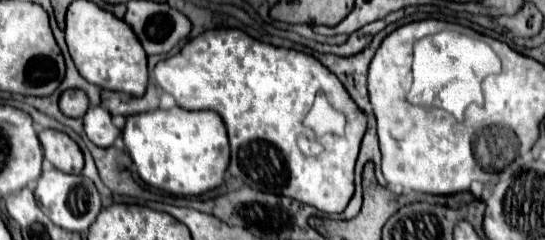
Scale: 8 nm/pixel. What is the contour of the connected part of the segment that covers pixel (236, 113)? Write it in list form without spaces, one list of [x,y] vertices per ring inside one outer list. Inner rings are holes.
[[[210,29],[190,39],[178,55],[160,61],[154,69],[154,77],[160,89],[174,95],[176,103],[182,109],[188,111],[212,109],[224,119],[232,147],[232,159],[228,171],[234,177],[240,177],[246,185],[254,189],[294,197],[296,201],[312,205],[324,213],[342,213],[346,209],[348,201],[354,195],[354,165],[362,135],[366,131],[366,115],[364,111],[358,109],[354,99],[340,85],[338,77],[334,77],[334,73],[322,67],[322,63],[316,61],[312,55],[306,55],[295,49],[260,43],[250,35],[242,33],[240,29]],[[320,89],[324,89],[330,103],[336,109],[340,109],[348,121],[346,135],[332,141],[324,139],[322,141],[324,149],[321,149],[321,146],[318,148],[318,144],[310,141],[306,135],[300,135],[308,131],[302,125],[302,119],[310,111],[310,105],[314,103],[314,95]]]

